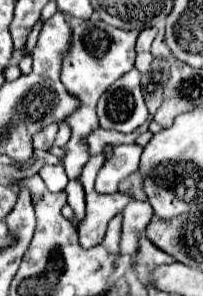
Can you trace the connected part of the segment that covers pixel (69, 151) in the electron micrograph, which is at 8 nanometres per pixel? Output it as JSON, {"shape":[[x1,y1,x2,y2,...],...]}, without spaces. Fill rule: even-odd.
{"shape":[[84,20,80,26,74,28,72,50,64,58,62,66,62,84,68,88,70,94,74,94,80,100,80,108,66,118,68,126,72,128,72,138,64,146,64,168,70,180,78,178,82,174,84,164,90,160,86,138,98,128,98,116,96,116,98,98,104,94,108,86,112,86,122,74,126,74,134,66,136,36,138,36,136,32,126,32,94,20]]}

